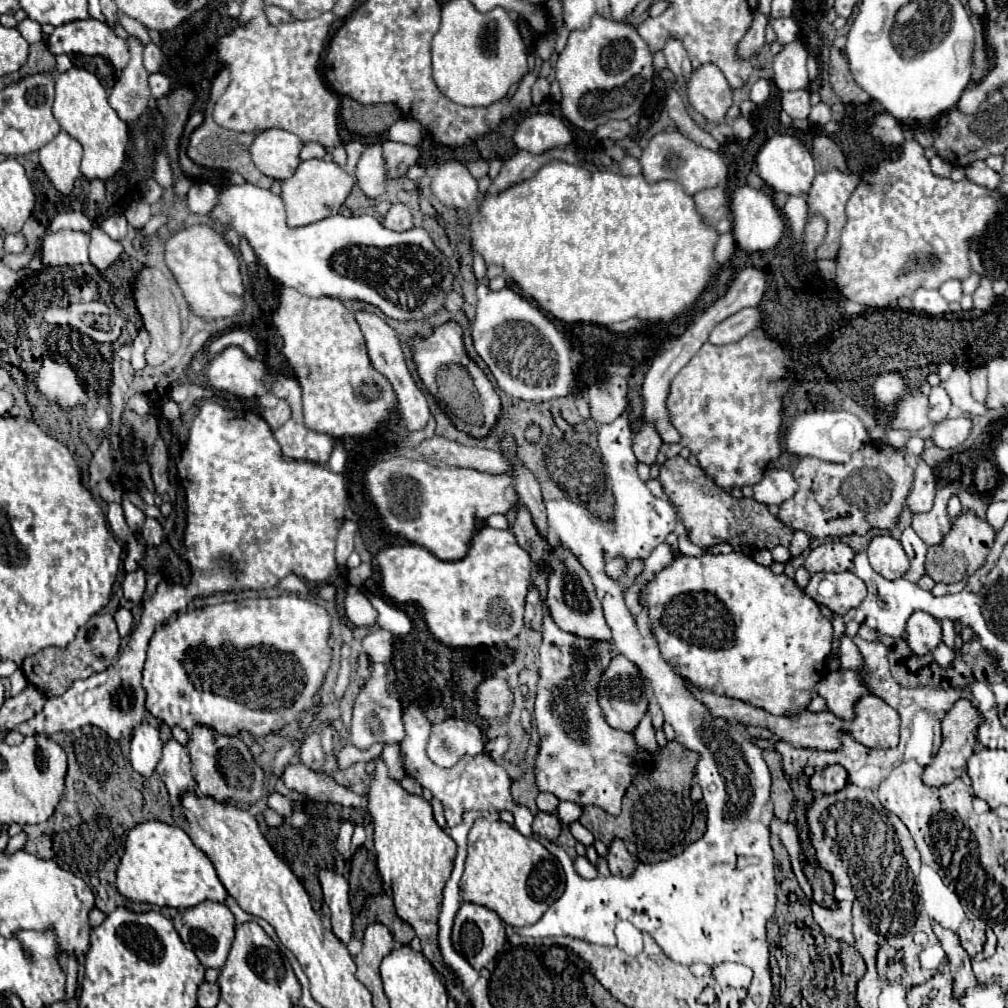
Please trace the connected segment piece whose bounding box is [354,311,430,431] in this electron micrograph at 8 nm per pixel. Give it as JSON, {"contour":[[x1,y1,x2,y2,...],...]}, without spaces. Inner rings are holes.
{"contour":[[358,311,356,315,356,321,360,323,360,329,362,331,374,331,370,335,366,335,366,347,368,347,368,355,372,359,372,365,376,371,380,371,394,387,396,391,396,397,398,397,398,405,400,405,400,413,402,413,402,419,406,423,406,427,410,431,418,431,418,429,424,429,428,417,430,417,430,407,428,407,428,401,424,397,424,393,420,391,420,387,416,385,412,373,408,371,408,365,406,365,406,357,404,357,404,351,402,351,402,345,400,345,400,339,398,339,398,333,384,321,380,319,378,315,374,313,366,313,366,311]]}

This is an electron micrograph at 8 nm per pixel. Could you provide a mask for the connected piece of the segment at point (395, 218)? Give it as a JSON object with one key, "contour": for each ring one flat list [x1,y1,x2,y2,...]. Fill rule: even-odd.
{"contour":[[402,203,392,205,390,211,384,215,382,223,384,223,384,227,394,229,394,231,406,231,406,229,414,227,414,223,412,223,412,215,410,215,408,207,402,205]]}

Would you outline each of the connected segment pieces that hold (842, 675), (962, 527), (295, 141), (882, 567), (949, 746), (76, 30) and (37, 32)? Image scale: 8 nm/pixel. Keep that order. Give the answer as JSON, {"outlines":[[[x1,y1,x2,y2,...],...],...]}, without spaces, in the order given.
{"outlines":[[[834,671,828,673,818,685,818,695,828,703,828,711,844,721,854,719,854,707,862,695,870,693,864,683,864,675,858,671]],[[962,513,952,525,950,533,944,537,942,545,934,545,928,549,926,575,930,575,936,583,938,581,958,583,962,581,962,559,966,565,966,573,974,575,986,563,986,557,994,545,994,539,996,539,996,531,990,523,986,523,984,519,978,519,974,513]],[[266,129,254,139,250,155,264,175,286,181,300,165,302,147,304,143,298,135,282,129]],[[880,535,870,541,868,559,872,569,890,581,904,577,910,567,904,547,890,535]],[[968,699,958,701,958,705,954,705,954,709,950,709,950,713,946,713,946,717,942,719,942,747,940,747,938,755,934,757,932,765,928,765,926,773,922,775,926,785,932,785,932,787,950,785,954,779,958,779,960,775,966,773,966,761,974,753,976,731,982,723,984,723,984,719,980,715,980,711]],[[96,19,72,21,56,27,52,35,48,35,46,47,52,55,100,55,104,59,110,59,117,71,122,71,130,59,126,41,116,37,110,25]],[[28,17,20,23,20,33,22,33,22,37,24,37,28,43,38,43,38,41,42,41,42,29,40,29,40,25,38,25,36,21,28,19]]]}

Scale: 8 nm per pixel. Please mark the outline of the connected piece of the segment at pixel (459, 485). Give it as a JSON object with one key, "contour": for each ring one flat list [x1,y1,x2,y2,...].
{"contour":[[392,457,376,463,366,473,366,489,380,517,392,533,430,549,444,561,466,555,476,519,508,513,518,505,512,477,506,473,484,473,478,469,429,464,424,459]]}

